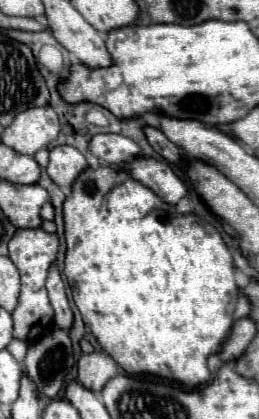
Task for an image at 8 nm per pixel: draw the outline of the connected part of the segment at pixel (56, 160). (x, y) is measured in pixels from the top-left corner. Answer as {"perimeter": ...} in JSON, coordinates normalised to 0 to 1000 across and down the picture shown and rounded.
{"perimeter":[[[239,346],[193,360],[193,389],[178,408],[224,446],[270,451],[278,437],[301,427],[309,408],[324,408],[332,399],[340,399],[340,384],[301,356]]]}

